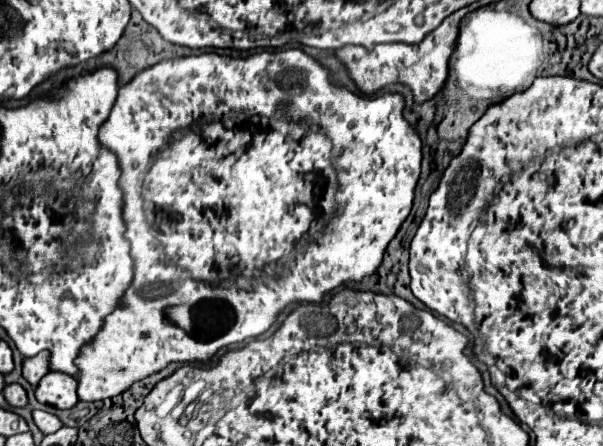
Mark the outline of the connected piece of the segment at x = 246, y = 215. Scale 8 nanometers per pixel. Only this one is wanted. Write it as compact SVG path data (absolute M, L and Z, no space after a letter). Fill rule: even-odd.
M296 47L272 51L261 50L258 51L258 54L250 54L250 56L246 56L246 58L232 58L232 56L218 56L218 54L200 54L200 56L184 56L184 58L176 58L176 60L164 60L164 62L154 64L152 68L146 68L144 72L140 72L140 76L136 76L130 84L120 86L118 98L116 98L116 102L114 102L114 106L112 106L112 112L110 112L110 118L108 118L108 120L104 122L104 126L100 128L100 142L102 142L108 150L112 150L112 152L118 156L118 160L120 160L120 168L122 168L120 186L122 186L122 190L124 190L122 214L126 224L124 236L125 238L128 238L130 244L132 244L132 258L136 260L136 268L134 268L132 286L130 286L128 292L124 294L124 308L118 308L116 312L112 312L112 316L108 316L108 320L106 320L106 324L104 324L104 330L92 340L92 344L88 344L88 348L82 348L80 360L76 360L76 366L80 368L80 374L76 376L76 378L78 378L78 396L80 396L80 400L96 402L96 400L106 400L106 398L118 396L118 392L124 392L124 390L130 388L136 380L142 380L142 378L150 376L152 372L158 372L158 370L166 368L170 362L196 362L196 360L206 362L206 360L210 360L210 356L214 356L220 348L226 348L226 346L244 342L244 340L248 340L248 338L256 338L256 336L260 336L262 332L266 332L266 330L274 324L276 316L280 314L280 310L282 310L284 306L288 306L288 304L292 304L292 302L320 302L322 296L324 296L326 292L338 288L338 286L344 284L346 280L356 280L356 282L360 282L362 278L374 274L376 268L382 264L382 256L384 256L384 250L386 250L388 242L394 238L394 236L392 236L392 228L400 228L400 224L402 224L402 222L406 220L406 216L410 214L412 200L414 200L414 188L416 188L416 182L418 182L418 176L420 176L422 142L420 142L420 136L414 132L414 128L402 118L402 108L404 108L404 98L402 98L400 94L382 94L382 96L376 96L376 98L360 98L358 94L348 92L346 88L340 88L340 86L332 84L330 72L328 72L322 64L318 64L314 58L310 58L308 54L304 54L302 50L298 50ZM304 240L308 240L308 248L300 248L300 242L304 242ZM234 268L236 268L238 284L232 284L234 288L228 288L228 290L226 290L228 280L232 278L232 270L234 270ZM180 272L188 274L188 278L192 278L192 280L202 280L202 282L208 282L208 284L220 284L220 286L226 290L226 292L222 292L226 300L210 300L208 308L190 308L190 310L186 310L186 308L182 308L182 306L176 306L176 304L174 304L174 302L176 302L176 296L174 296L176 284L172 284L172 282L176 280L176 276L178 276ZM240 294L242 294L242 308L232 308L232 302L230 302L232 296L240 296ZM188 312L192 312L192 332L184 332L184 328L188 328ZM202 314L208 316L208 318L212 318L212 320L220 320L220 322L214 322L214 324L200 324L200 322L194 322L194 318L200 318Z

